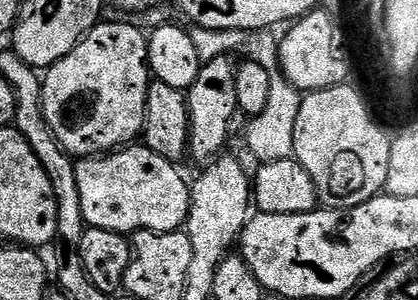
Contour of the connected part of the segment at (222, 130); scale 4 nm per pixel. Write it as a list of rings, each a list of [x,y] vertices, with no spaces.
[[[229,55],[216,57],[216,59],[203,63],[198,78],[187,91],[188,111],[191,116],[191,140],[189,142],[189,155],[200,165],[207,165],[225,151],[230,134],[230,122],[239,113],[236,90],[235,63],[232,64]]]

